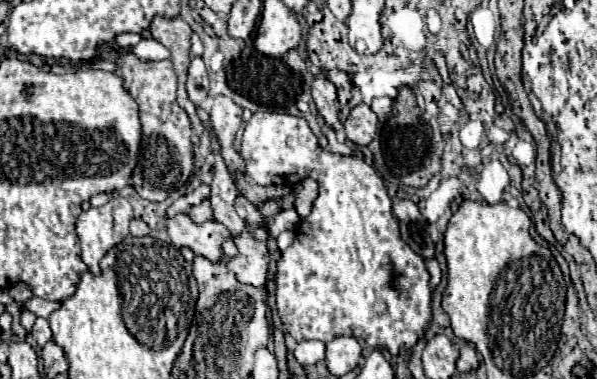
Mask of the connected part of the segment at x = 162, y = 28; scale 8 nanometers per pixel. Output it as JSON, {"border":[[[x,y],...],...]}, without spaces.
{"border":[[[157,16],[151,22],[151,34],[157,42],[161,42],[169,52],[171,52],[171,62],[179,80],[179,90],[177,90],[177,102],[179,106],[189,114],[191,124],[193,124],[193,146],[195,150],[199,148],[199,138],[205,130],[203,122],[197,116],[197,108],[195,104],[189,100],[187,90],[185,90],[185,82],[187,82],[187,68],[189,68],[189,36],[191,36],[191,28],[183,18],[163,18]]]}

